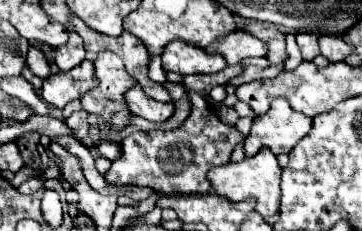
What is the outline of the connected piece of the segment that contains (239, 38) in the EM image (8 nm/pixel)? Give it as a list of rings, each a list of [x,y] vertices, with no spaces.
[[[234,34],[220,40],[216,52],[220,52],[228,60],[228,64],[238,64],[248,56],[266,56],[266,44],[248,34]]]

